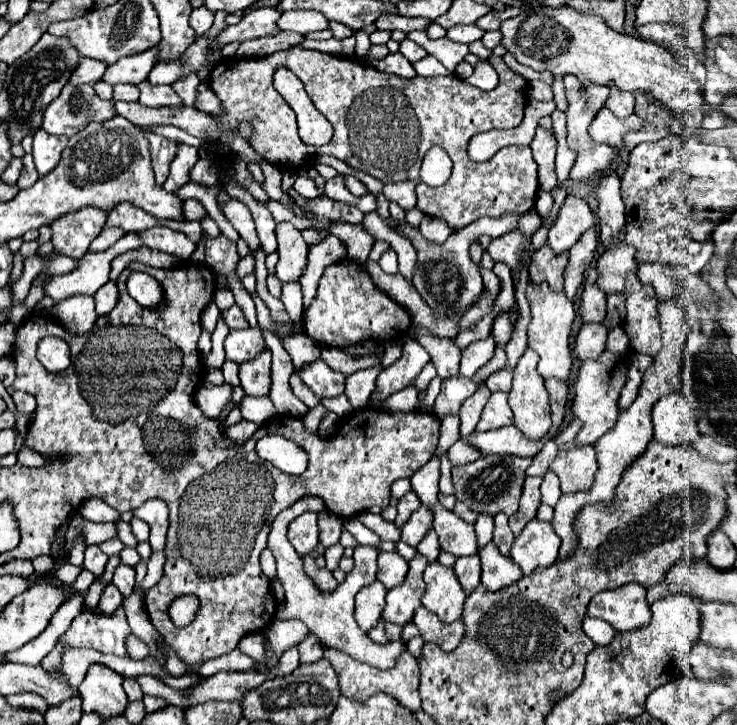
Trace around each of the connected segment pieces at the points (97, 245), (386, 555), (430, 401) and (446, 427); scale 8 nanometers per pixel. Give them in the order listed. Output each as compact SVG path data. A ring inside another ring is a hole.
M105 228L105 230L93 240L91 250L99 252L99 250L103 250L103 248L109 248L113 242L117 242L117 240L121 238L121 234L125 234L121 228Z
M379 552L379 572L377 580L383 582L387 590L399 586L407 576L407 562L397 552Z
M436 376L429 384L424 399L424 411L432 412L433 406L439 392L441 392L442 380Z
M459 416L441 418L441 436L439 436L439 444L435 450L435 458L441 458L457 442L457 438L461 438L459 424L461 424Z

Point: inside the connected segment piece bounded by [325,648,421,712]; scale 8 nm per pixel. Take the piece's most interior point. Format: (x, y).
(358, 681)

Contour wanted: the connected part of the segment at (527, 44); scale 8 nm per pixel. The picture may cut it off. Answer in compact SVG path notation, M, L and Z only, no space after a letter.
M567 6L533 12L523 10L519 16L505 20L501 32L501 44L517 58L517 62L531 66L533 70L549 70L559 78L573 74L579 80L589 80L593 84L615 84L619 90L645 92L677 114L709 110L701 86L691 78L683 62L655 42L613 32L601 16L581 14Z

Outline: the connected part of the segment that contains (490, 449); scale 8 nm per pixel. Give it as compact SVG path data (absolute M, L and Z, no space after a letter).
M505 426L489 432L473 432L473 436L463 438L467 444L477 448L483 456L489 454L505 454L505 456L535 456L549 436L539 442L527 440L517 428Z

